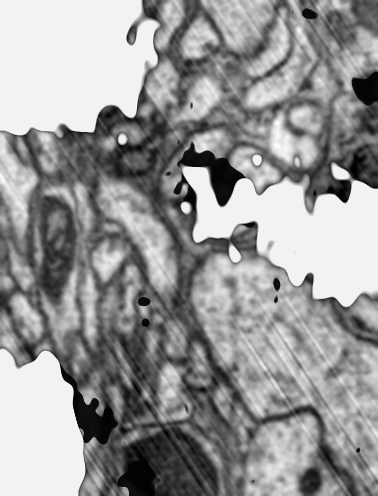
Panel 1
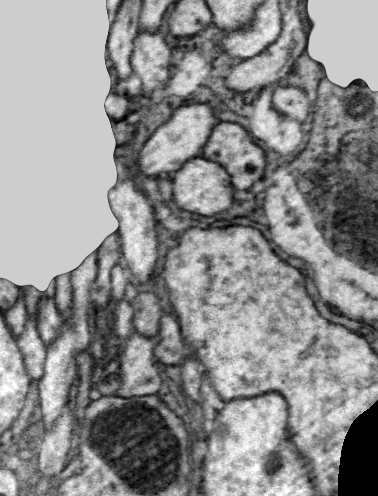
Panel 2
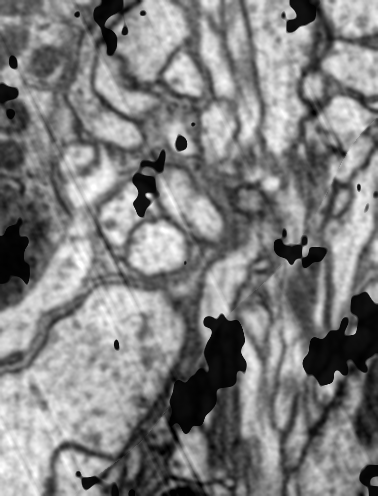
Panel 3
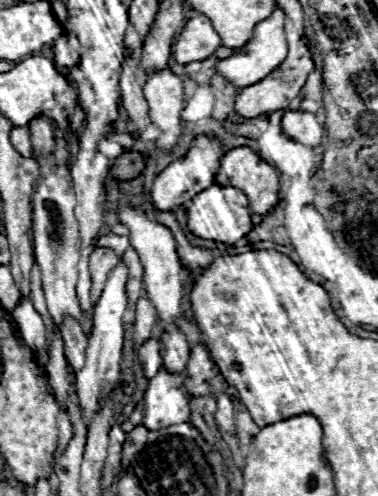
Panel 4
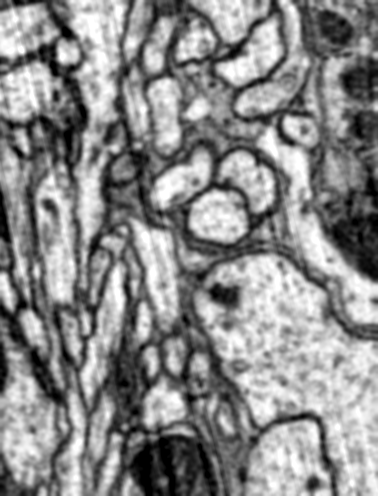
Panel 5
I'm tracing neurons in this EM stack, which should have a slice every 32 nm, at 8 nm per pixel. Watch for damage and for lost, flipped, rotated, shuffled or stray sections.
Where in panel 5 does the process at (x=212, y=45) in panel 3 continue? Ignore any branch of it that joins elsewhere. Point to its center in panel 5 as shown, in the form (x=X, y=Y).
(x=154, y=56)

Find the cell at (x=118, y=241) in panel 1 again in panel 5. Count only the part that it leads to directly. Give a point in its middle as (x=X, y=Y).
(x=101, y=261)

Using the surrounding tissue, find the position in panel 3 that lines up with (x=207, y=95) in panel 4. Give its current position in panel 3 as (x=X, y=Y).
(x=173, y=130)

